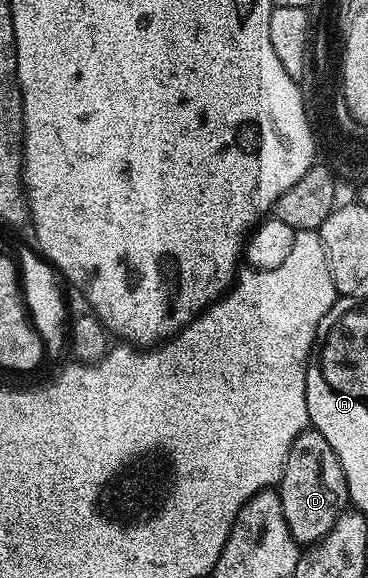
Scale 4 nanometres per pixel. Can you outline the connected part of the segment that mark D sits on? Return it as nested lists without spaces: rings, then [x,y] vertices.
[[[312,426],[300,433],[292,444],[292,450],[288,450],[288,462],[280,481],[280,495],[288,528],[300,546],[317,544],[328,534],[328,530],[332,530],[332,526],[336,526],[336,518],[347,511],[350,495],[340,458],[336,458],[336,450],[332,450],[328,438]]]

